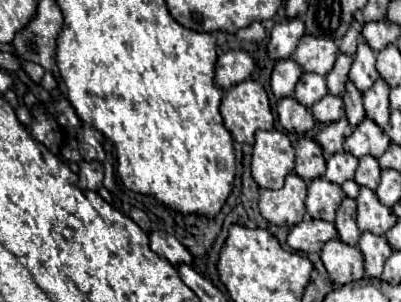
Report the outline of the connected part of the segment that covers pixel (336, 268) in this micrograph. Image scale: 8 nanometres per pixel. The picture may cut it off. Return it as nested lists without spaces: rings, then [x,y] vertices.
[[[329,240],[321,248],[321,260],[333,284],[349,284],[363,278],[363,256],[357,246],[341,240]]]

